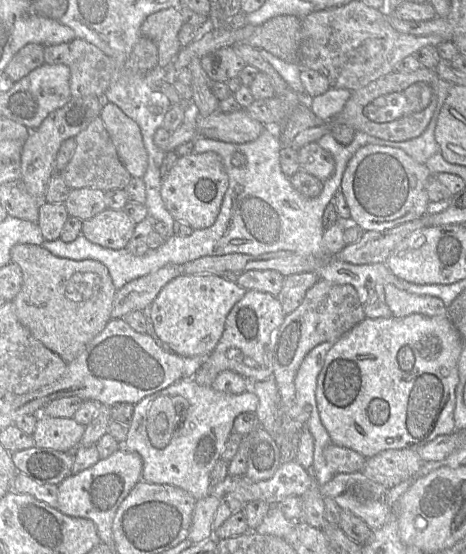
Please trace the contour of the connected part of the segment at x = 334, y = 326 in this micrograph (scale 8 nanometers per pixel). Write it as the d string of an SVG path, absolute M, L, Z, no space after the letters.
M319 279L308 291L302 303L285 316L273 336L272 363L282 407L290 407L295 400L294 379L304 357L318 344L336 342L366 318L357 291L350 284L335 284Z

